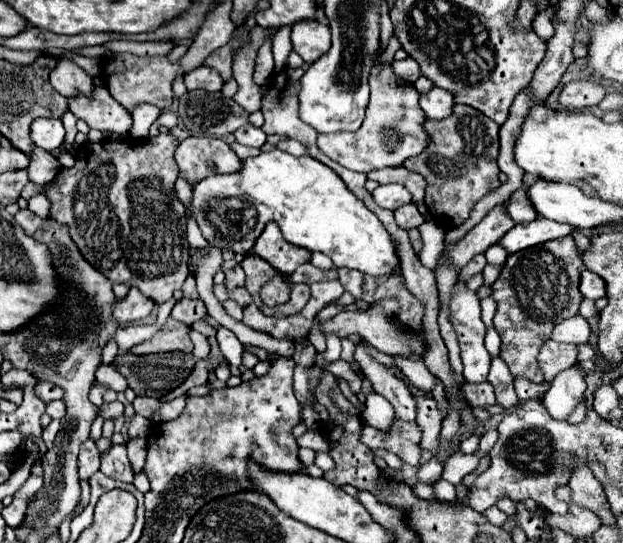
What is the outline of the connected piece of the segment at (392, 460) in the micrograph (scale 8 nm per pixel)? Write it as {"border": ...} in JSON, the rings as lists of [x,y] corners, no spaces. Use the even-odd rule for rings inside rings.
{"border":[[[375,449],[372,451],[375,456],[382,457],[390,468],[398,471],[402,470],[403,463],[397,455],[394,455],[393,453],[381,449]]]}

